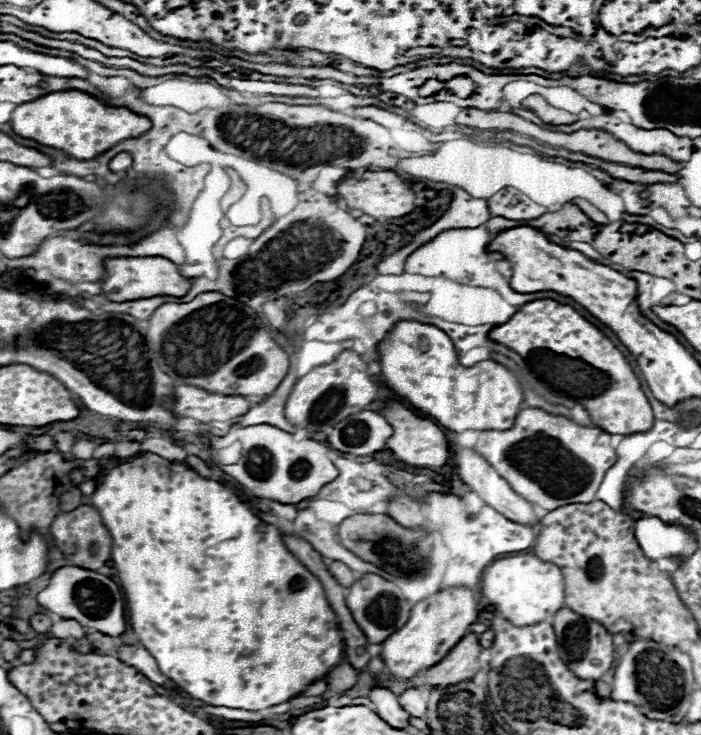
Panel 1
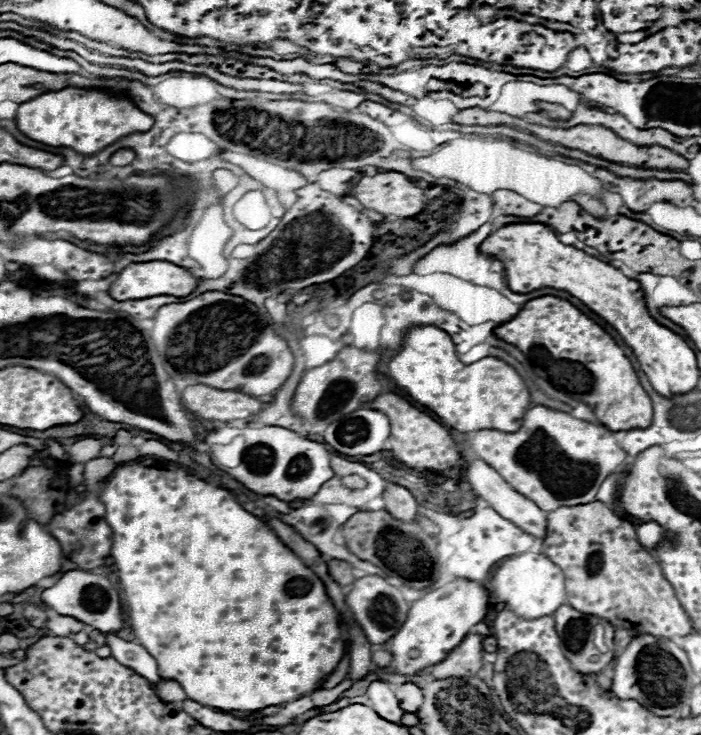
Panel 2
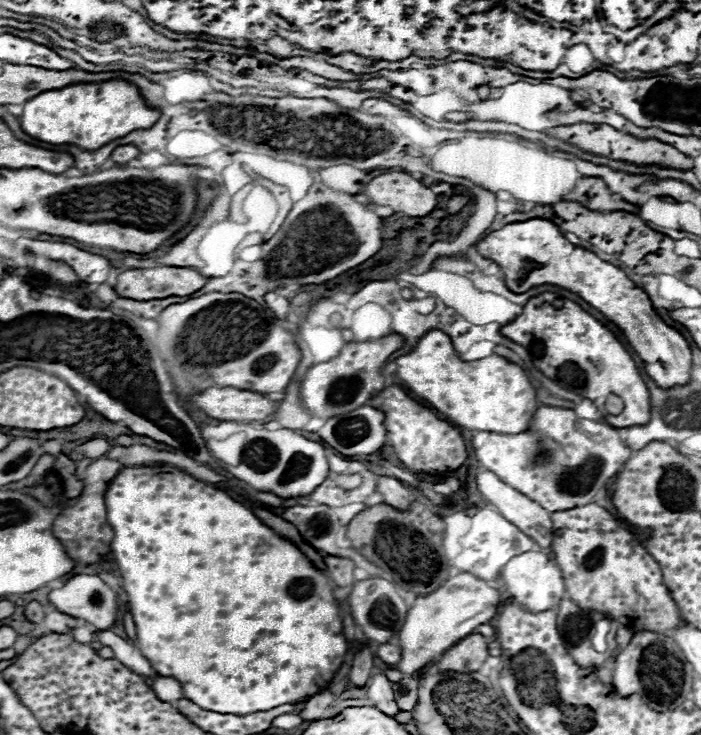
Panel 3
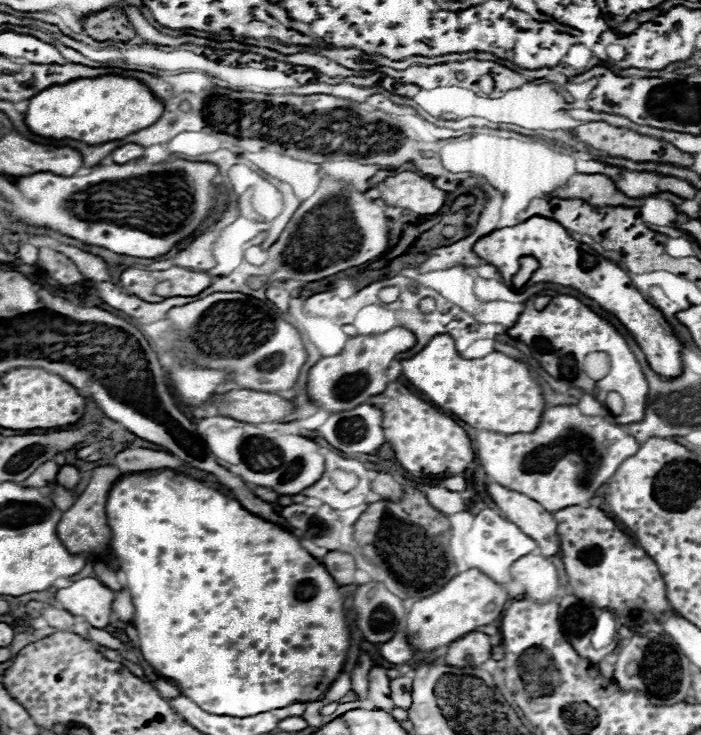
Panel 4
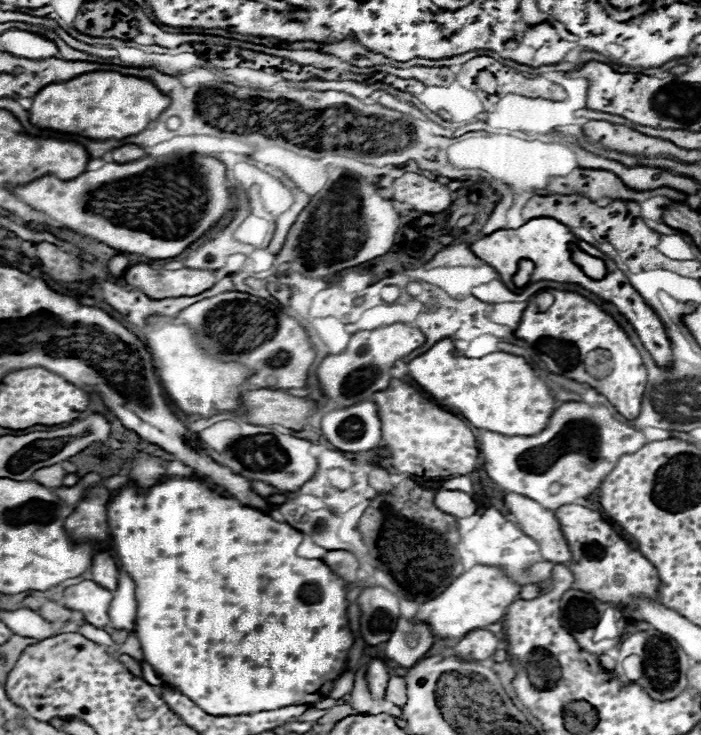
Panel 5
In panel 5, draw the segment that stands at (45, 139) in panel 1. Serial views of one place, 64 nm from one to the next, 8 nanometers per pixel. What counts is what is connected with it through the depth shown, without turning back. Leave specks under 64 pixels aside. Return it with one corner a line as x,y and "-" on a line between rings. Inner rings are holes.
90,72
78,78
48,84
34,98
30,114
30,124
40,130
52,130
62,134
76,134
92,140
126,138
146,130
170,104
150,80
136,76
124,76
118,72

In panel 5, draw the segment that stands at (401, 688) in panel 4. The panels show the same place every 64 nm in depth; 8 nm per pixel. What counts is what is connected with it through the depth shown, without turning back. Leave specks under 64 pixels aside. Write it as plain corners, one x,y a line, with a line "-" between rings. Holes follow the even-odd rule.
392,676
388,680
388,688
386,688
386,700
396,704
396,706
404,706
408,702
408,694
406,694
406,678
402,676

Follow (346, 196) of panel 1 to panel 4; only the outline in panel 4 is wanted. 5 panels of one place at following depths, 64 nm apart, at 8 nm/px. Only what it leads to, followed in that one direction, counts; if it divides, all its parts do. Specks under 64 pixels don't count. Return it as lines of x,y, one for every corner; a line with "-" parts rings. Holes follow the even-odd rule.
400,172
388,176
376,186
380,200
388,206
398,206
414,214
436,214
446,198
446,192
432,186
430,180
416,176
414,172

